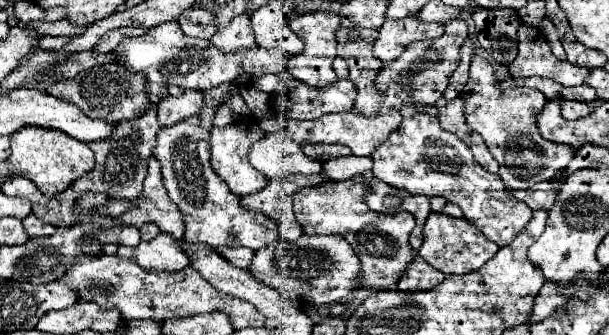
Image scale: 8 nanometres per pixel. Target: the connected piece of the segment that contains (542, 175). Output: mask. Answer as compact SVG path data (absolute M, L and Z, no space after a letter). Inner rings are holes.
M481 56L471 60L469 82L463 88L463 102L467 126L483 136L487 148L499 162L499 178L505 182L505 186L513 190L527 190L535 182L551 180L553 174L567 168L567 164L573 160L573 148L561 146L557 142L545 142L545 138L537 134L537 126L533 126L533 118L537 118L541 106L547 102L545 96L529 88L497 90L494 68ZM485 90L491 92L481 94Z

